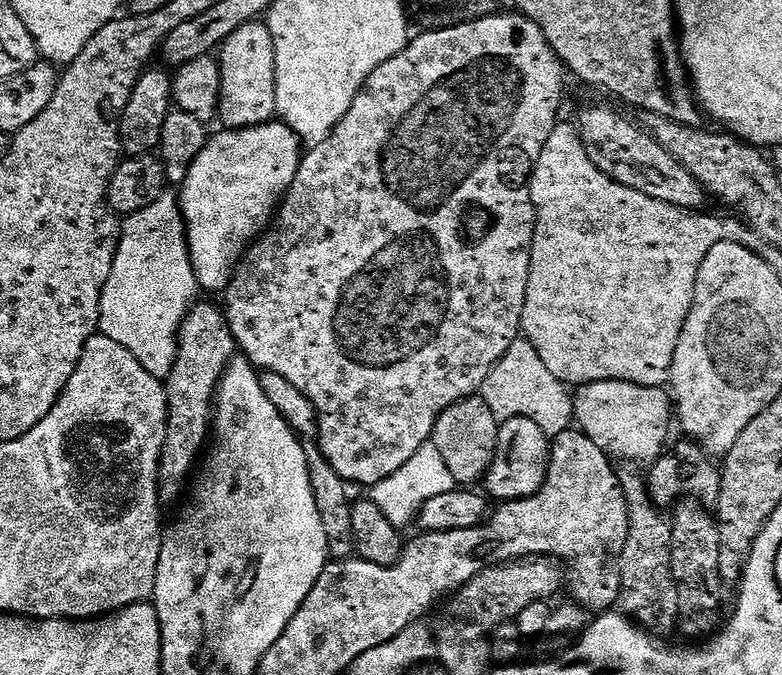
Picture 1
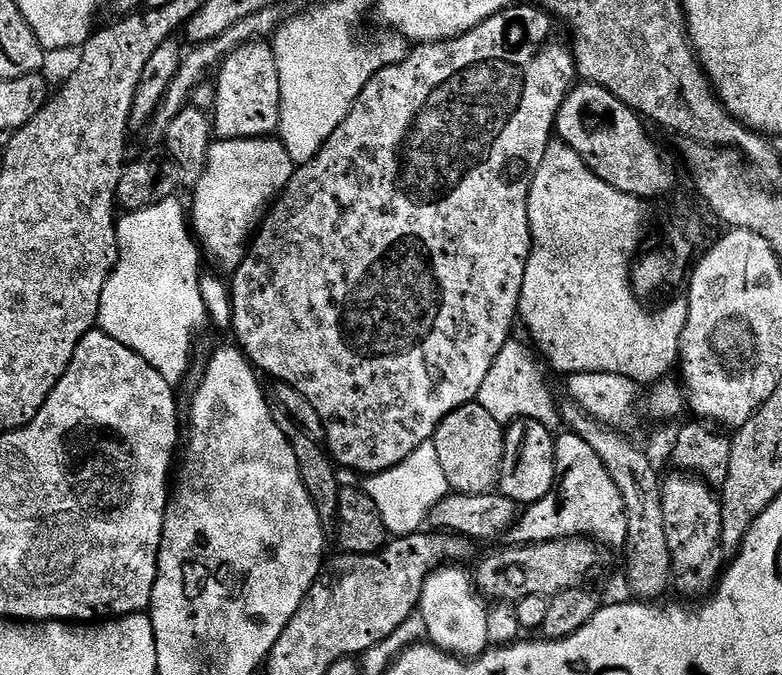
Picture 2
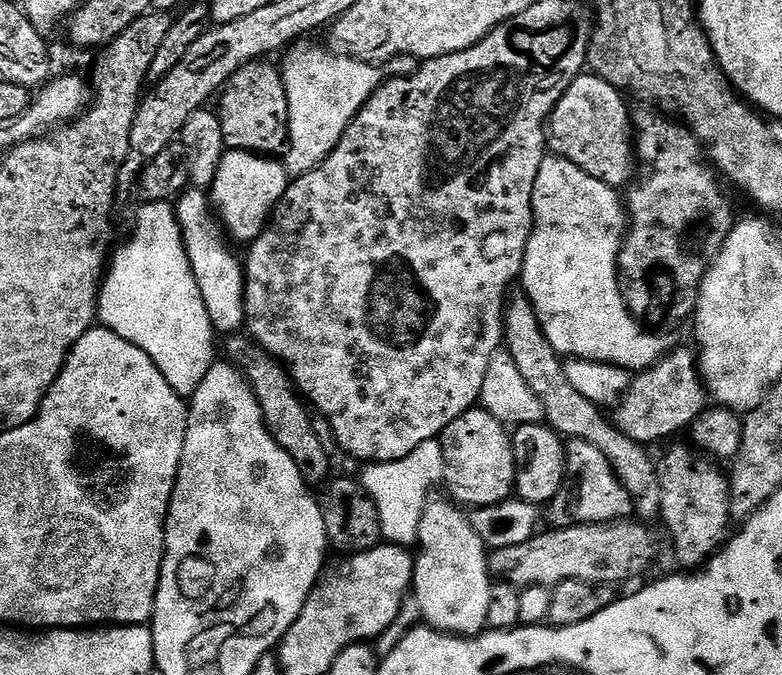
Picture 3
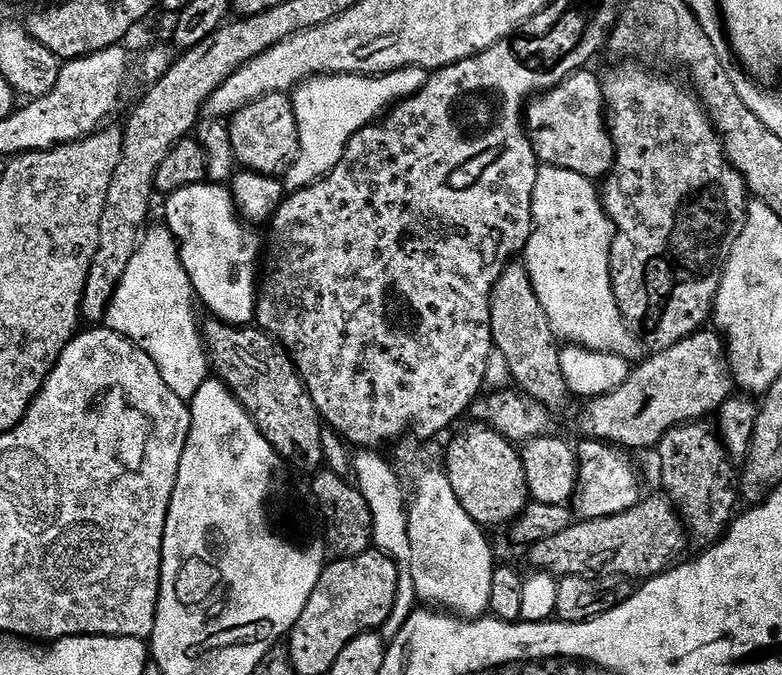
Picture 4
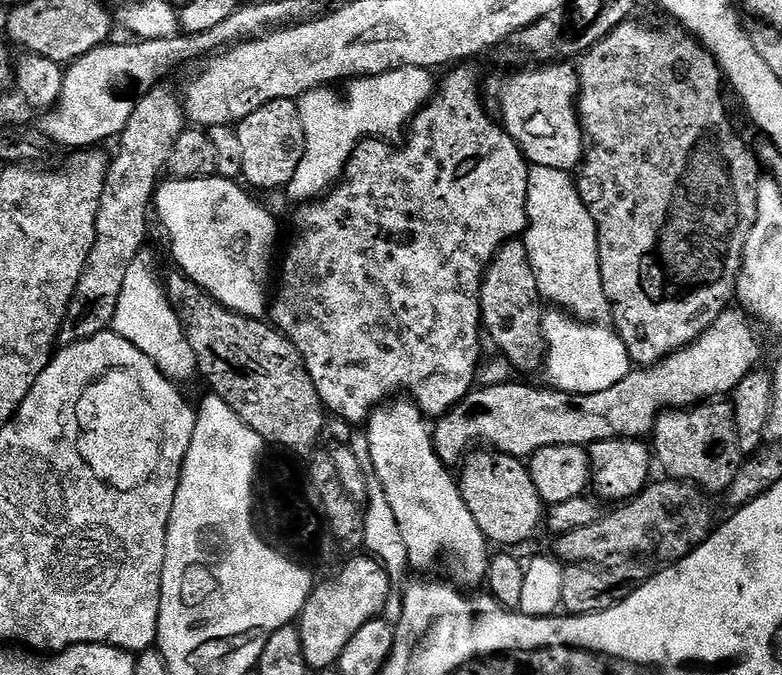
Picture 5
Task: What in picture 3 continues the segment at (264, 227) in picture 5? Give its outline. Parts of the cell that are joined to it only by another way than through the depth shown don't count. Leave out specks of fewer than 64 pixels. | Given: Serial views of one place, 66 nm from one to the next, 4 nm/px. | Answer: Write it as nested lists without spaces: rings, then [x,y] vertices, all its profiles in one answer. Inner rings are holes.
[[[188,190],[175,201],[176,221],[184,235],[184,245],[190,258],[190,266],[194,270],[194,278],[198,282],[198,290],[202,290],[202,302],[206,302],[206,314],[210,314],[210,322],[217,333],[236,334],[245,327],[244,319],[244,266],[241,257],[236,257],[228,249],[229,237],[226,235],[209,197],[200,190]]]

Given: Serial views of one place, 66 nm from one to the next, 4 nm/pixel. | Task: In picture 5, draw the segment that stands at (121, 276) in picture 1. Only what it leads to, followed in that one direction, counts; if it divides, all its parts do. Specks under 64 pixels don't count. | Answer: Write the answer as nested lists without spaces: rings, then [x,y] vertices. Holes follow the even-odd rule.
[[[148,250],[141,251],[140,256],[134,258],[130,271],[126,274],[126,282],[122,285],[122,295],[118,297],[118,306],[112,319],[111,331],[126,338],[126,342],[138,346],[138,350],[142,350],[142,354],[146,354],[146,358],[153,360],[161,374],[167,376],[169,380],[181,382],[180,380],[188,380],[192,375],[194,377],[197,375],[196,355],[184,332],[180,315],[176,312],[175,306],[168,301],[165,285],[156,277],[156,272],[152,269],[152,256]]]

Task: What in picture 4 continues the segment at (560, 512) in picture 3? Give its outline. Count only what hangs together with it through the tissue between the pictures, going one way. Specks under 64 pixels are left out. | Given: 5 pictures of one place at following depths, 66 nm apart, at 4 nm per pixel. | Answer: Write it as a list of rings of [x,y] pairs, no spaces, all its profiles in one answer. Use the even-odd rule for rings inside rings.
[[[584,438],[578,444],[578,467],[576,470],[576,494],[574,497],[574,512],[581,520],[593,520],[594,518],[606,518],[614,514],[622,514],[628,508],[640,503],[640,476],[632,465],[631,455],[625,454],[619,447],[605,444],[602,440]]]

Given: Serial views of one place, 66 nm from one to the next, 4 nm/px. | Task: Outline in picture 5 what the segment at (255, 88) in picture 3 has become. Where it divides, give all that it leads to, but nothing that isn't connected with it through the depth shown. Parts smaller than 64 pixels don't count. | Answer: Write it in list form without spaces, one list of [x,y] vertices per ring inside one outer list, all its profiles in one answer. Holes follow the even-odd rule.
[[[275,100],[266,102],[254,114],[235,125],[238,142],[242,149],[243,183],[249,189],[280,188],[287,189],[298,162],[306,150],[306,130],[302,130],[300,105],[295,100]]]

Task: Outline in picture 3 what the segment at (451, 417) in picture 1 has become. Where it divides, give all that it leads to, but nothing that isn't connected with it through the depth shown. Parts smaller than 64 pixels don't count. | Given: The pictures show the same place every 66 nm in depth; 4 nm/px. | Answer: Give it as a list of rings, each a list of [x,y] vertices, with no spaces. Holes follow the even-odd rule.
[[[477,406],[471,408],[466,414],[460,415],[450,426],[443,429],[438,439],[444,456],[442,484],[449,492],[447,495],[457,505],[466,508],[481,508],[486,505],[496,505],[513,495],[516,482],[516,463],[514,462],[511,433],[506,425],[494,418],[485,408]]]

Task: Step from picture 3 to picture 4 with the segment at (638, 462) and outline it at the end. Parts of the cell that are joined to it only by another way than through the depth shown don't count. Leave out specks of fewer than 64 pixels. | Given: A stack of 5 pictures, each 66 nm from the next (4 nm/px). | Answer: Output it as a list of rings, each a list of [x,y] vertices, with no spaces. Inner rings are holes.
[[[509,263],[501,271],[490,298],[490,326],[495,351],[506,358],[509,366],[511,383],[525,396],[546,406],[549,412],[559,414],[570,399],[566,374],[562,374],[560,365],[562,348],[550,326],[550,318],[546,318],[546,310],[542,310],[542,302],[538,302],[538,294],[534,294],[523,263]]]

